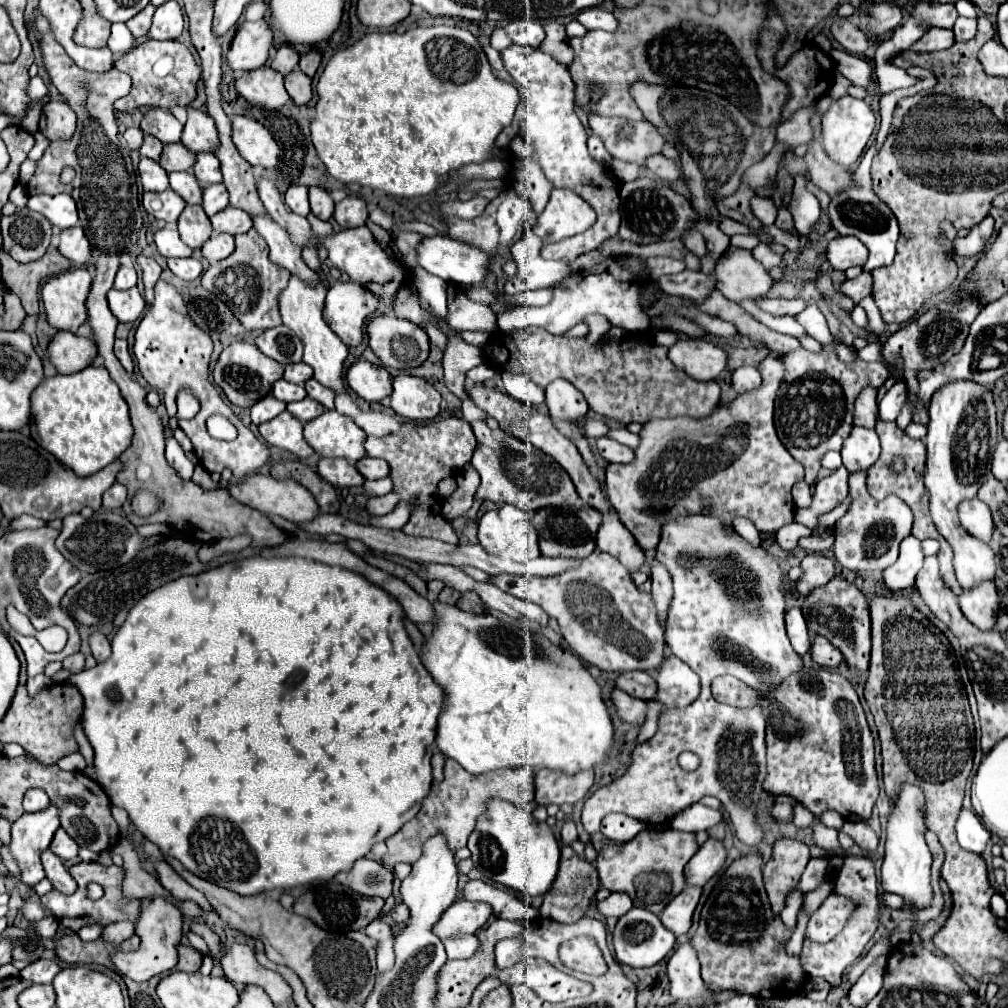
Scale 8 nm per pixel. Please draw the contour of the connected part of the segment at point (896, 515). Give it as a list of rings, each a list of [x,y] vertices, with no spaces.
[[[852,472],[850,474],[850,496],[852,496],[852,506],[850,510],[836,520],[834,532],[836,532],[836,542],[834,542],[834,556],[836,560],[856,572],[882,572],[888,566],[892,566],[898,558],[898,546],[902,538],[910,536],[912,532],[912,510],[902,502],[896,494],[888,494],[884,500],[872,500],[868,488],[866,488],[866,472]]]

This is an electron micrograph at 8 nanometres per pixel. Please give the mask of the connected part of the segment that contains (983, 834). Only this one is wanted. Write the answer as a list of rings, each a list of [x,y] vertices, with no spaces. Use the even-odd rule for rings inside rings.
[[[966,808],[960,812],[960,818],[956,822],[956,834],[958,834],[958,844],[974,854],[982,854],[986,844],[990,842],[990,832],[982,826],[980,818]]]

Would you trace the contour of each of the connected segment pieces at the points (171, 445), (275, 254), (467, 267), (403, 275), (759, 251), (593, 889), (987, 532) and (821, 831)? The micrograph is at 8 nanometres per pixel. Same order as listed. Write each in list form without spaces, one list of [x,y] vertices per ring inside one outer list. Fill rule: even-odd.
[[[172,436],[166,440],[166,460],[180,474],[180,478],[184,478],[184,480],[192,478],[194,464],[188,460],[188,456],[184,454],[184,450],[180,448],[180,444]]]
[[[268,214],[252,216],[252,222],[254,222],[256,232],[266,240],[266,244],[270,248],[270,260],[274,264],[286,268],[292,274],[298,274],[306,282],[318,280],[318,274],[304,264],[304,260],[300,256],[300,248],[294,246],[288,230],[284,226],[274,222]]]
[[[448,236],[422,238],[416,248],[416,266],[462,286],[478,284],[486,276],[488,258],[482,250]]]
[[[366,226],[352,228],[352,230],[342,230],[342,232],[334,232],[332,236],[324,238],[324,240],[316,240],[316,246],[318,244],[324,244],[328,248],[330,262],[338,270],[346,272],[354,282],[360,282],[362,286],[366,286],[370,292],[374,292],[380,298],[380,312],[382,314],[392,314],[392,310],[390,310],[392,296],[408,280],[408,272],[402,270],[400,266],[396,266],[390,260],[390,256],[376,244],[376,240],[372,238],[372,234],[370,234],[370,230]]]
[[[758,244],[754,250],[752,250],[752,254],[754,254],[754,258],[758,260],[758,262],[762,262],[764,266],[766,266],[766,270],[768,268],[772,268],[772,266],[776,266],[776,264],[780,264],[780,260],[782,260],[782,254],[776,254],[772,248],[770,248],[770,244]]]
[[[564,846],[562,856],[560,856],[558,876],[540,906],[540,914],[542,914],[542,918],[554,918],[556,922],[574,924],[582,916],[586,916],[586,910],[590,908],[598,890],[600,890],[600,878],[598,878],[596,866],[592,862],[588,862],[584,856],[576,854],[570,846]]]
[[[978,498],[964,500],[960,504],[958,512],[960,512],[960,522],[968,530],[968,534],[974,534],[974,538],[978,538],[982,542],[992,540],[994,522],[992,522],[992,514],[984,502],[980,502]]]
[[[824,824],[814,826],[814,842],[820,848],[832,848],[832,840],[838,840],[838,830],[826,828]]]

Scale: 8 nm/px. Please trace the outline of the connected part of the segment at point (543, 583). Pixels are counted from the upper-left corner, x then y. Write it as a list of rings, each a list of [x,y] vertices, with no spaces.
[[[594,550],[588,558],[582,560],[582,566],[578,570],[552,576],[552,578],[526,578],[526,576],[514,576],[514,574],[500,574],[494,576],[494,582],[500,590],[516,596],[530,600],[538,606],[548,616],[554,616],[560,624],[560,632],[570,644],[570,648],[586,662],[592,666],[598,666],[604,672],[632,672],[632,670],[642,670],[642,672],[652,672],[658,670],[662,660],[664,660],[664,628],[658,622],[656,606],[652,600],[652,594],[642,594],[630,580],[630,574],[626,566],[622,566],[614,556]]]

